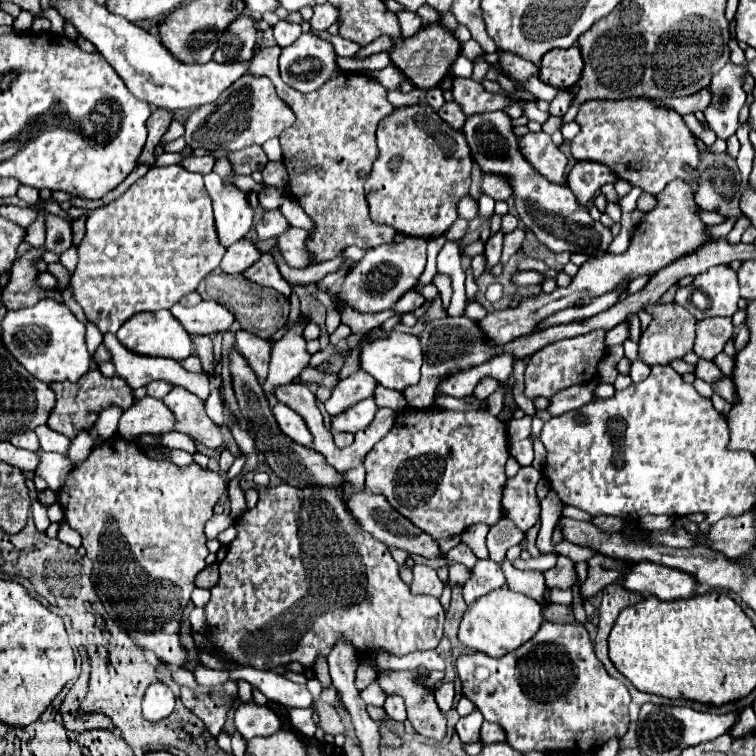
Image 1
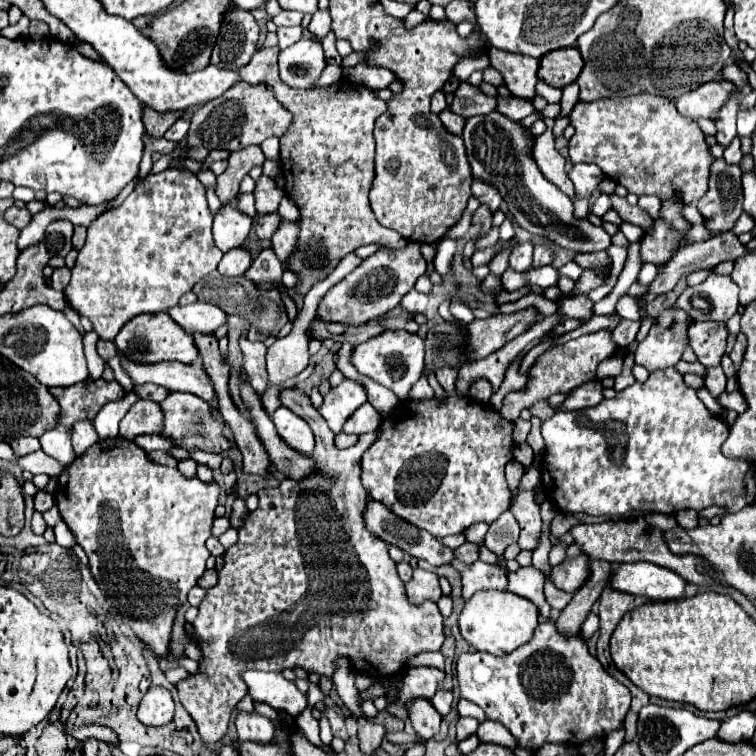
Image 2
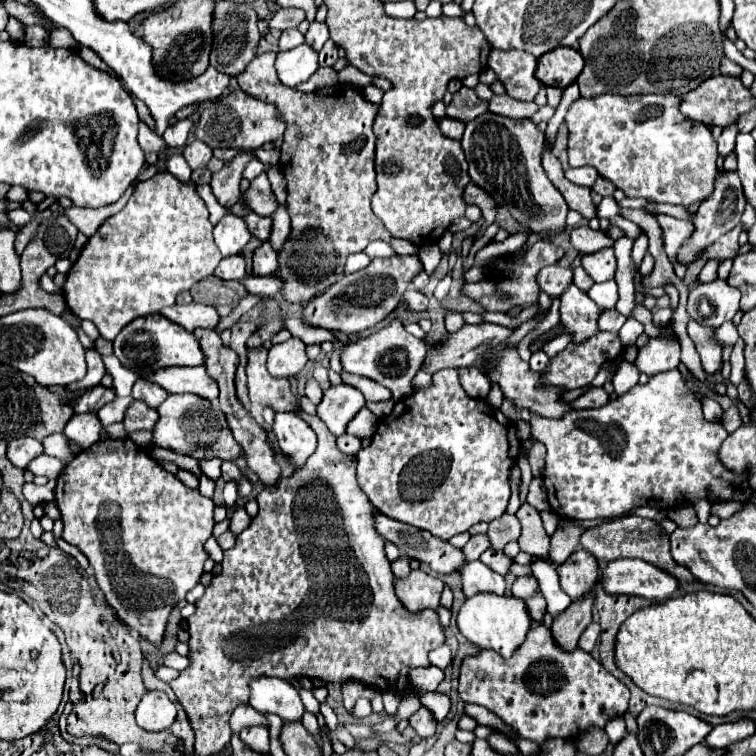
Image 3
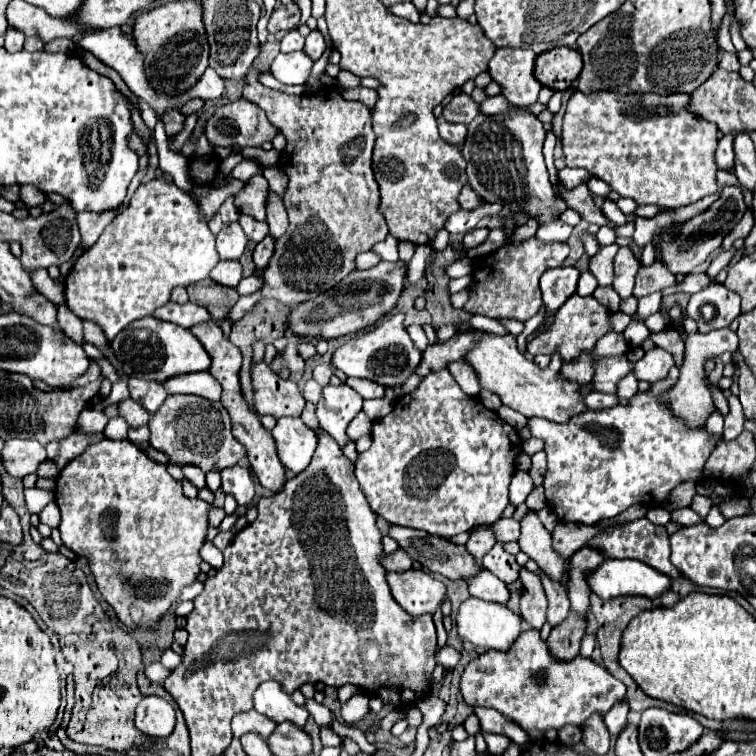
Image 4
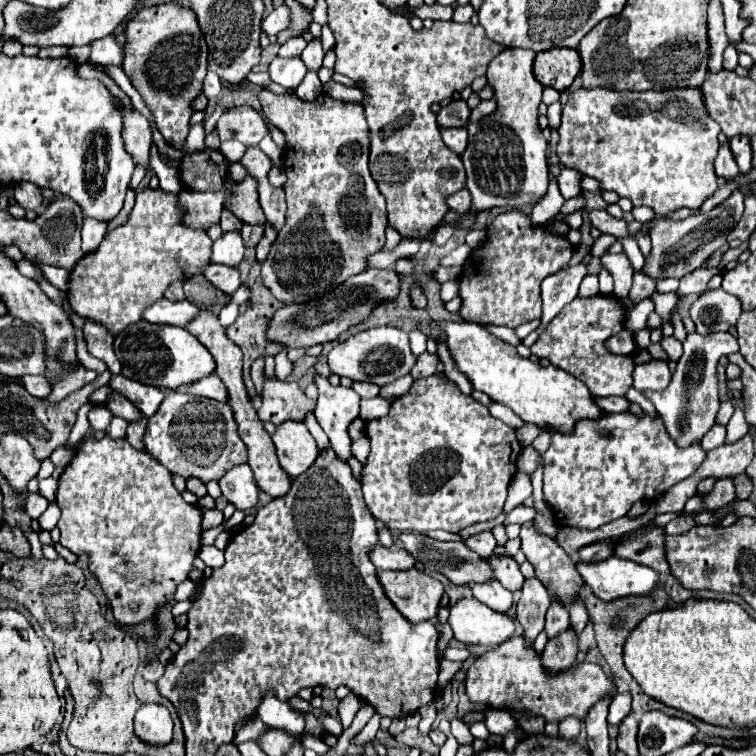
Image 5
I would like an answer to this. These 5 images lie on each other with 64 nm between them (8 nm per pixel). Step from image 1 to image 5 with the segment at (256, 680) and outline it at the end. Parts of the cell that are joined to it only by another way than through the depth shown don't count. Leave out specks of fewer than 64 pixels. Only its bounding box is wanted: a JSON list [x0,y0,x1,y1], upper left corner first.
[258,692,304,736]

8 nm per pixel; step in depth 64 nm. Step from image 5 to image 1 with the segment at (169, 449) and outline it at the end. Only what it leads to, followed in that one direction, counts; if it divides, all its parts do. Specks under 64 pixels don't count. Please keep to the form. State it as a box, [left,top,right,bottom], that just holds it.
[164,386,224,450]

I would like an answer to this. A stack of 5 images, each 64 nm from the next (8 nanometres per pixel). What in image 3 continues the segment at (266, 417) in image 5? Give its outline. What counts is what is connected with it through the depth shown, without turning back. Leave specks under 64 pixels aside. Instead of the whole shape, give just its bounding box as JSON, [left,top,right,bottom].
[248,350,300,412]

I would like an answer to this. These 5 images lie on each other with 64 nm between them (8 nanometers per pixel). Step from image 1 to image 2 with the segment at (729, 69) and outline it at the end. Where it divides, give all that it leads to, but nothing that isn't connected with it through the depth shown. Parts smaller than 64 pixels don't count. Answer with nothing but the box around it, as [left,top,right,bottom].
[716,92,740,146]

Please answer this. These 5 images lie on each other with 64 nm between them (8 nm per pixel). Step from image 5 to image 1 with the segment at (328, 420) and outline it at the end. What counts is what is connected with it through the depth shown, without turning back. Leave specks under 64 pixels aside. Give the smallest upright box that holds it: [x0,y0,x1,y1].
[324,370,376,418]

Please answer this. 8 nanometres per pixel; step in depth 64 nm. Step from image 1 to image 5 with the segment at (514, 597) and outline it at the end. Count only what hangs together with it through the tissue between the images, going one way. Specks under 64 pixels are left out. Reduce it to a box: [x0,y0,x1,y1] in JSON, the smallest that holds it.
[448,598,516,646]

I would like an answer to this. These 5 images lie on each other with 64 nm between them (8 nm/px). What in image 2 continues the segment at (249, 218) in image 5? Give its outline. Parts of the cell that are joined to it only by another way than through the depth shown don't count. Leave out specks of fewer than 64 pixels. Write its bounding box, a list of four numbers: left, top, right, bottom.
[254,176,284,214]

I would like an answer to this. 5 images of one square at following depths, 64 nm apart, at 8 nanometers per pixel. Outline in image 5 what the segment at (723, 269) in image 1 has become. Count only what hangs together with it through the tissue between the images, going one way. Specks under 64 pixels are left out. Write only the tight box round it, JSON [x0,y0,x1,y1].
[690,288,740,334]

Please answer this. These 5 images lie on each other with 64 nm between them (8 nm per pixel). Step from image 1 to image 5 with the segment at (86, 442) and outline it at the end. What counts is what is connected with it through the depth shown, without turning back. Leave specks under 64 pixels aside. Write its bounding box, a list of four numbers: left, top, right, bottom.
[88,406,112,430]

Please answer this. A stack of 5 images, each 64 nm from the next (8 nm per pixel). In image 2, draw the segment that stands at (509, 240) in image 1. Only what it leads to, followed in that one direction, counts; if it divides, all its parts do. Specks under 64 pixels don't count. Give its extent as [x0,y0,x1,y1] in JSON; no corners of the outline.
[489,244,514,277]

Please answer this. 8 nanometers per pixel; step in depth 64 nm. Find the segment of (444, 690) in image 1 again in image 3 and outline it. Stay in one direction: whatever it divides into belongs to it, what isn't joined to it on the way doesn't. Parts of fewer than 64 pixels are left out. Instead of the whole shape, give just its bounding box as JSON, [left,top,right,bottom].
[420,692,450,722]

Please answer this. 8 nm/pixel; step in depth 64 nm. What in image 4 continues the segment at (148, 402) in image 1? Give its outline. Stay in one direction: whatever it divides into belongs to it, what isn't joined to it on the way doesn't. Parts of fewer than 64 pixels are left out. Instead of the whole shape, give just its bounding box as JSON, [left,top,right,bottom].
[118,398,150,428]

